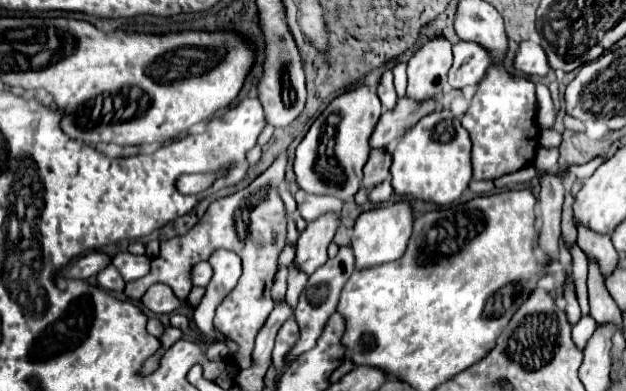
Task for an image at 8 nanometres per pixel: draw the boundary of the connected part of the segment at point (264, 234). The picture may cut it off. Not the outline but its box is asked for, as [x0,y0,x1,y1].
[125,154,287,370]

